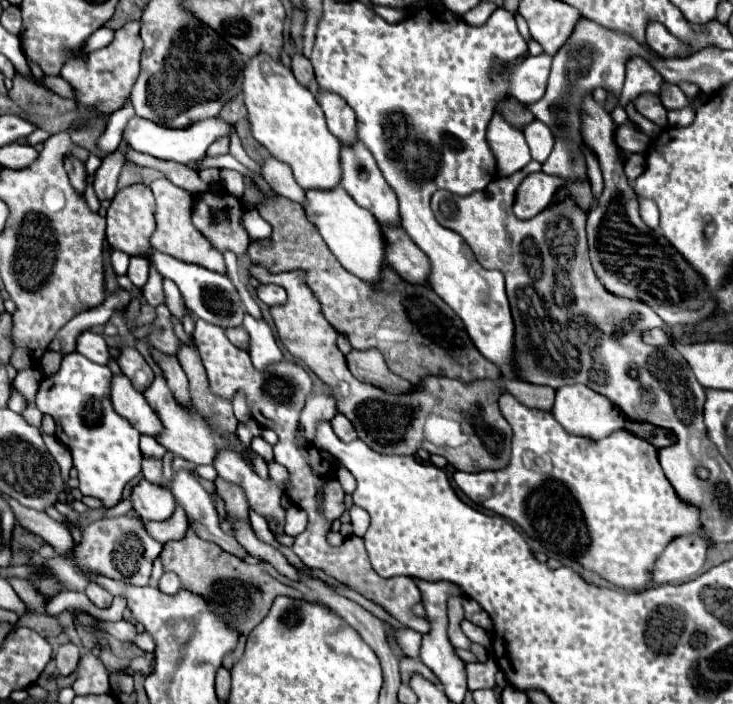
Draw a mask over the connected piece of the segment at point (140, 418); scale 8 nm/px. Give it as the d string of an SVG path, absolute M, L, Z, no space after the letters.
M119 374L111 378L111 402L115 412L127 418L141 434L155 436L157 432L161 432L161 422L157 420L157 414L149 408L143 394L133 388L127 376Z

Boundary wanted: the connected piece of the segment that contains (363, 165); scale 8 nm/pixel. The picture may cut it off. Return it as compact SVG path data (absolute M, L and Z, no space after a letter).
M355 140L351 144L343 144L341 142L341 182L339 186L343 186L351 198L367 208L381 224L387 226L399 226L397 220L397 196L393 196L393 190L389 188L389 184L385 184L385 178L381 176L381 170L377 168L373 154L365 148L365 144L361 140Z

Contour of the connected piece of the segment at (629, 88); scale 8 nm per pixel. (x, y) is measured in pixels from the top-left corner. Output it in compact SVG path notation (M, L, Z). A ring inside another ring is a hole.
M633 58L627 64L627 78L625 78L625 86L621 92L621 106L625 108L629 102L633 102L639 94L643 92L659 92L661 90L661 76L641 58Z

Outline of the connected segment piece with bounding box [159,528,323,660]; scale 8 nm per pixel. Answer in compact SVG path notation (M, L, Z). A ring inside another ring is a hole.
M191 528L187 530L185 540L167 542L163 546L163 552L161 552L159 558L163 562L163 570L165 572L175 572L179 576L181 586L185 590L201 596L207 602L211 612L215 612L219 618L223 618L229 628L239 632L239 642L237 642L237 646L233 650L235 660L241 658L245 642L247 642L247 636L269 614L269 610L273 606L273 600L277 596L291 596L291 598L323 604L317 598L311 598L311 596L303 594L301 590L293 588L293 586L281 584L279 580L275 580L273 576L263 572L263 568L249 566L241 558L223 552L217 544L201 540L197 534L191 532Z

